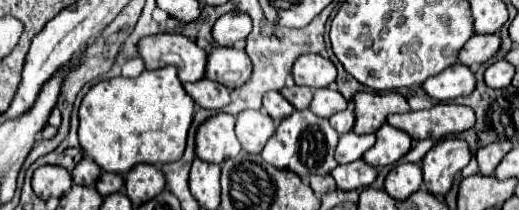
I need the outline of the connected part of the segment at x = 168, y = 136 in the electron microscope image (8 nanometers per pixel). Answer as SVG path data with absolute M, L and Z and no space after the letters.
M176 67L144 71L136 79L116 77L96 83L80 105L80 145L104 171L128 173L138 163L172 163L184 155L194 101L184 91Z

